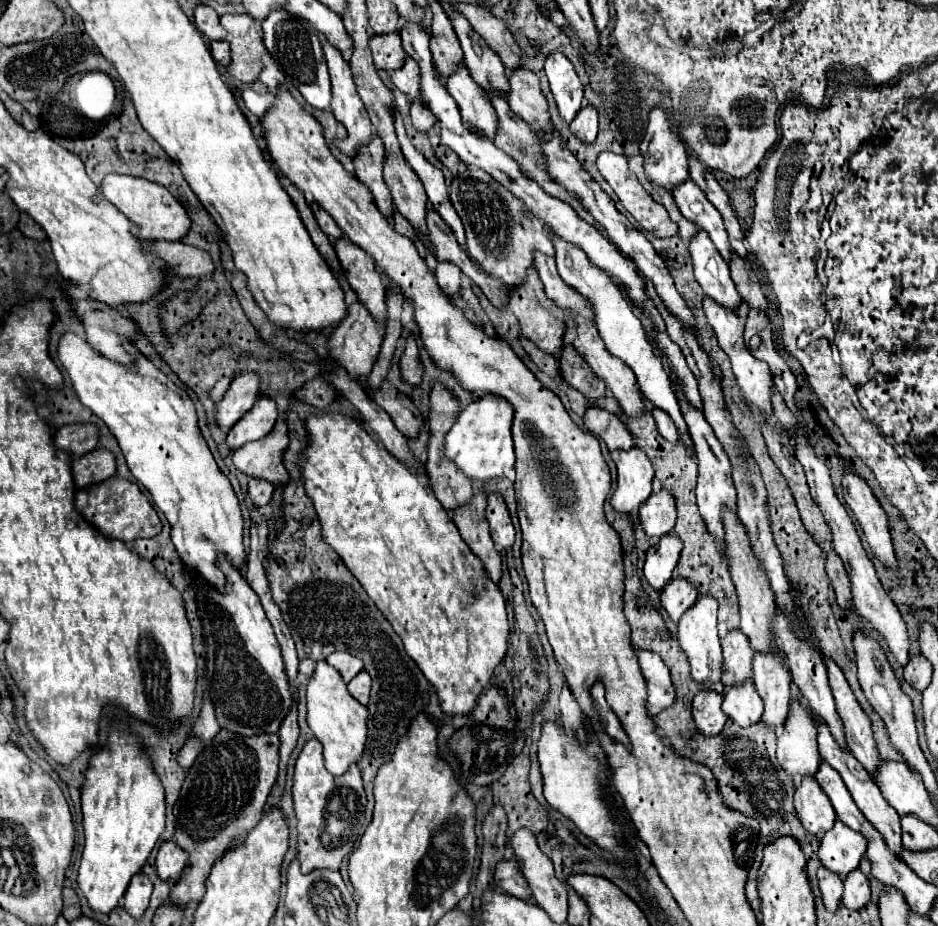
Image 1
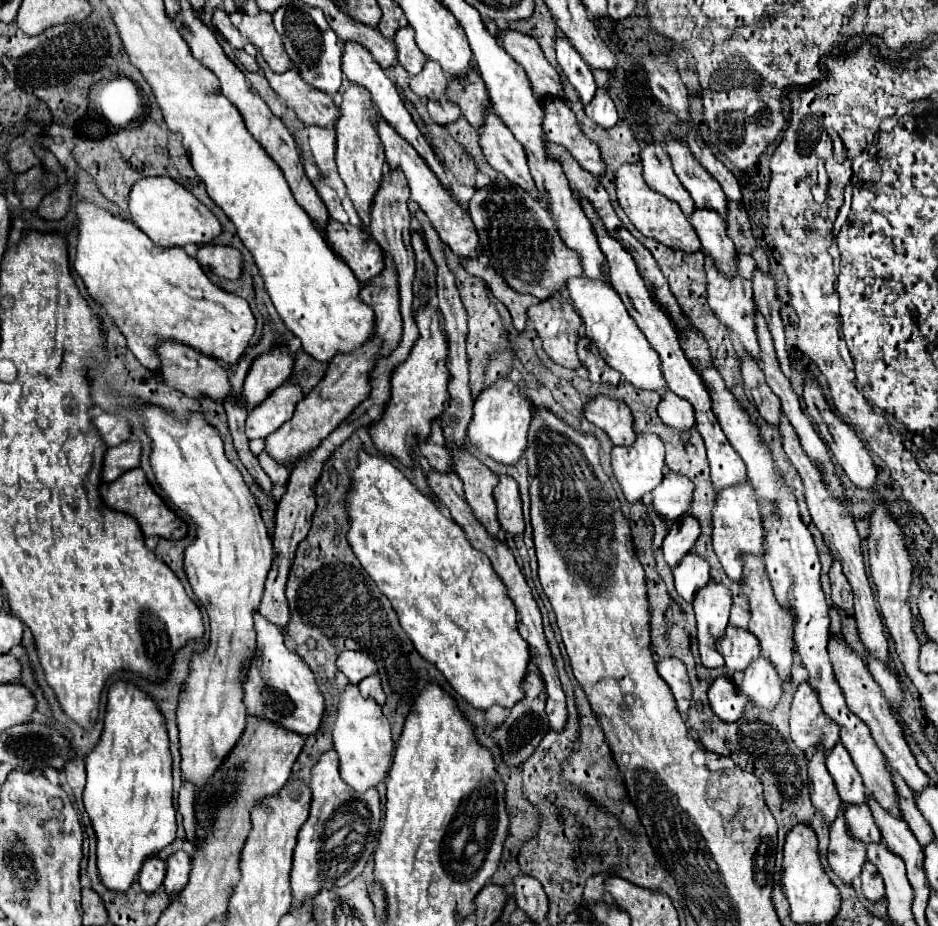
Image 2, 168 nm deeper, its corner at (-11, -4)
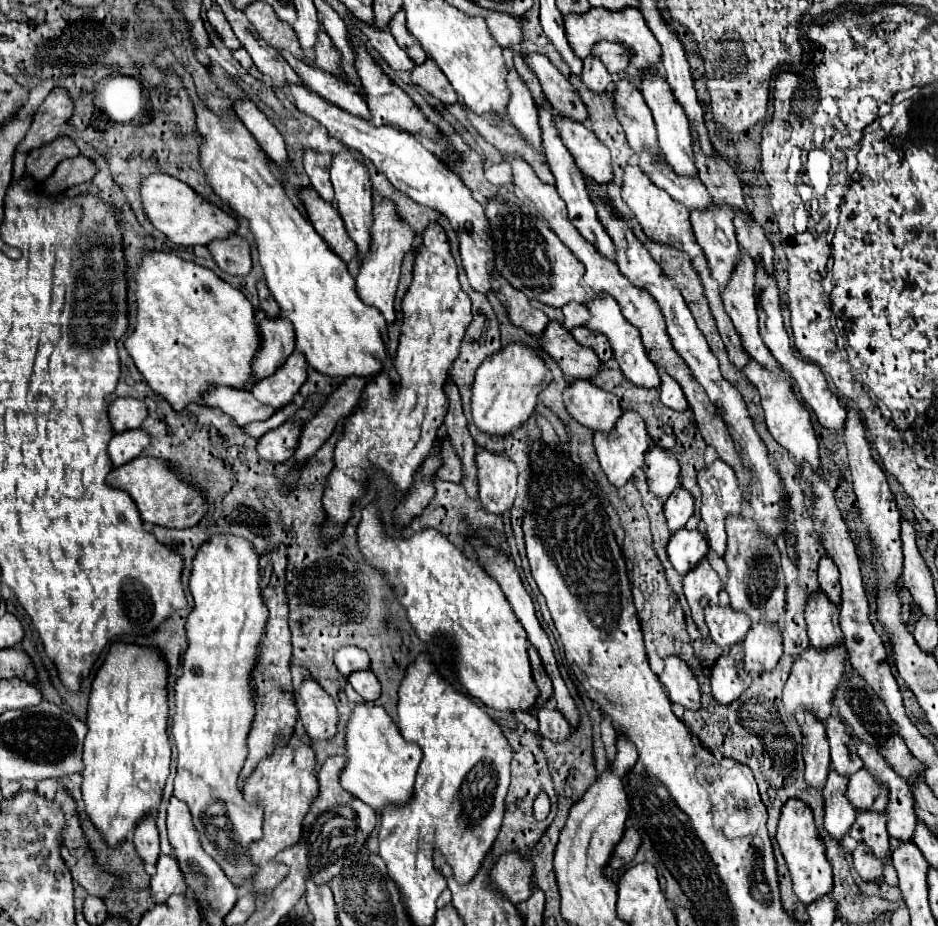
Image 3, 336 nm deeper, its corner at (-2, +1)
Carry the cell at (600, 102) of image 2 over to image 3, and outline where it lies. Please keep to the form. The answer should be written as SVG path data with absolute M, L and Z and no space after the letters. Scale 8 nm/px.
M588 55L584 59L584 69L580 75L582 83L592 91L592 93L604 93L606 85L612 81L610 73L606 71L606 67L600 63L600 59L594 59L592 55Z

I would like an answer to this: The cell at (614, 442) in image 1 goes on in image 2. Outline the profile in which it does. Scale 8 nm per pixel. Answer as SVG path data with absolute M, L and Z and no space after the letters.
M595 396L585 404L585 418L601 428L613 444L629 446L635 442L633 430L633 416L627 404L609 398L609 396Z

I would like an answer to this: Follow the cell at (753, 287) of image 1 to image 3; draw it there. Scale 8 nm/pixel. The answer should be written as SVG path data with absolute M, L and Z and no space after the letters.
M698 151L698 177L706 185L708 193L712 195L714 205L738 207L740 211L748 213L742 199L742 185L734 169L722 157L706 159L706 155Z

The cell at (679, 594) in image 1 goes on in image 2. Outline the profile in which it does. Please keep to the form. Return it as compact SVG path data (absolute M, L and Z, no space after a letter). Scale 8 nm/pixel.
M693 552L683 556L683 562L673 568L675 588L685 598L685 602L693 602L695 594L709 582L709 568L705 560L699 560Z

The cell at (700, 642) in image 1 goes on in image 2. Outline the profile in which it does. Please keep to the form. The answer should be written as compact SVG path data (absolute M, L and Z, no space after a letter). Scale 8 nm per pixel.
M709 580L709 584L699 590L699 596L695 596L693 608L697 616L697 640L701 662L707 668L721 668L725 662L723 656L717 652L717 638L727 628L731 592L727 586Z

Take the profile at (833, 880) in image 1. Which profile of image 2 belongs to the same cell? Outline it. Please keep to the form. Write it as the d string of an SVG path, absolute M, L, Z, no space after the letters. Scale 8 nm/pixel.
M843 808L835 822L831 824L831 844L829 844L829 864L839 878L847 884L855 882L861 874L861 866L867 860L863 844L855 844L847 836L847 820L843 820Z

